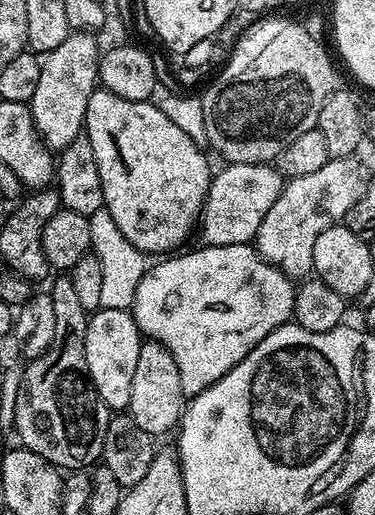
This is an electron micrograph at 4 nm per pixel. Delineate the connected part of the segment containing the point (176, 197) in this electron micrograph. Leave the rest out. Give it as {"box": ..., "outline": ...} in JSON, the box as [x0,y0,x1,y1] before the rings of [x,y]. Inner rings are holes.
{"box":[83,89,214,257],"outline":[[[103,89],[93,91],[90,101],[86,101],[83,134],[87,135],[91,147],[94,148],[94,161],[98,161],[98,177],[102,177],[104,206],[110,213],[110,217],[114,217],[116,231],[126,237],[130,241],[130,245],[134,245],[139,251],[145,252],[149,256],[156,255],[152,257],[160,257],[165,253],[172,253],[183,248],[185,246],[183,243],[191,235],[193,238],[194,232],[197,230],[200,221],[200,210],[204,208],[204,199],[208,195],[208,186],[212,184],[214,171],[213,168],[208,168],[208,159],[204,156],[205,148],[201,144],[190,141],[190,137],[186,137],[186,133],[182,133],[182,129],[178,129],[178,125],[174,125],[174,121],[170,121],[170,117],[166,117],[166,113],[162,113],[162,109],[158,109],[155,103],[151,101],[130,101]]]}

